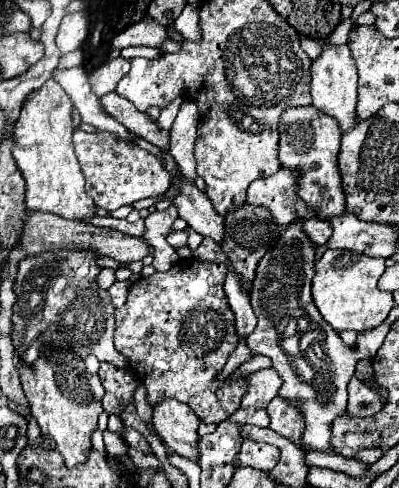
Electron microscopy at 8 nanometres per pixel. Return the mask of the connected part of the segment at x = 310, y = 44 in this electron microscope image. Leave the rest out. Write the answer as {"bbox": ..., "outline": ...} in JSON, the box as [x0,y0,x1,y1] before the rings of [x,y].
{"bbox":[301,36,323,60],"outline":[[[301,36],[301,48],[309,54],[309,58],[311,60],[315,60],[319,54],[321,54],[321,50],[323,50],[323,44],[321,44],[321,40],[315,40],[315,38],[305,38],[305,36]]]}

